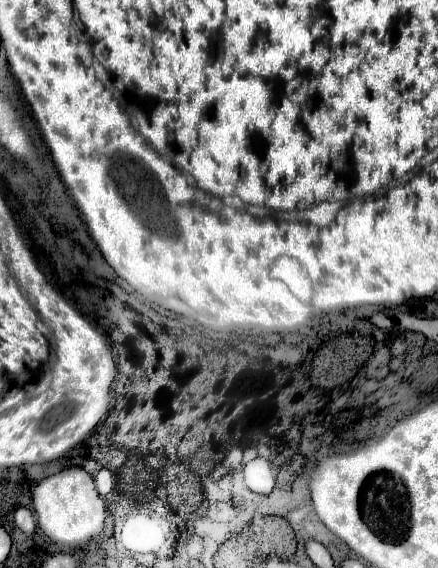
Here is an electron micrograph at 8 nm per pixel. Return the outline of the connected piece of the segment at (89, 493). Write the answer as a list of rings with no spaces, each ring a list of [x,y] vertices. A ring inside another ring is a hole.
[[[79,466],[39,480],[33,488],[33,508],[39,528],[61,548],[83,546],[91,536],[101,532],[105,520],[105,504],[95,490],[93,478]]]

